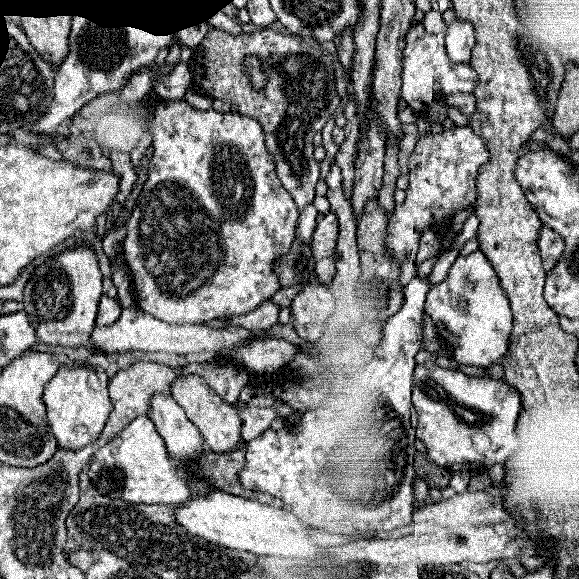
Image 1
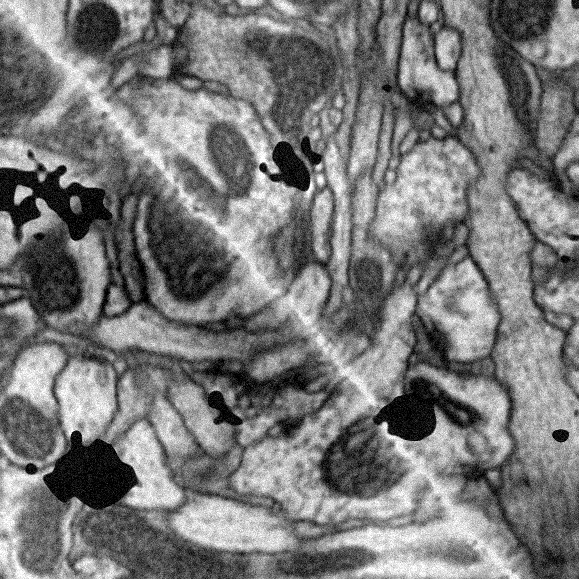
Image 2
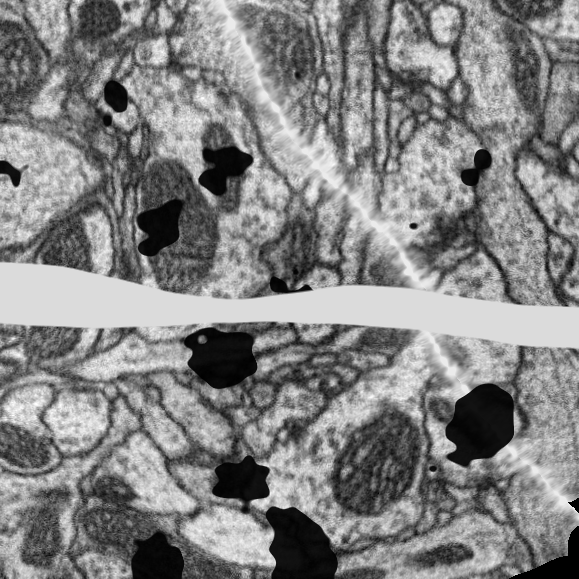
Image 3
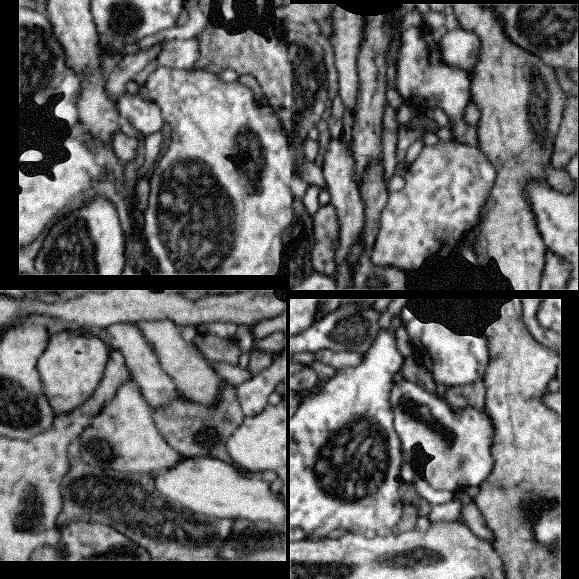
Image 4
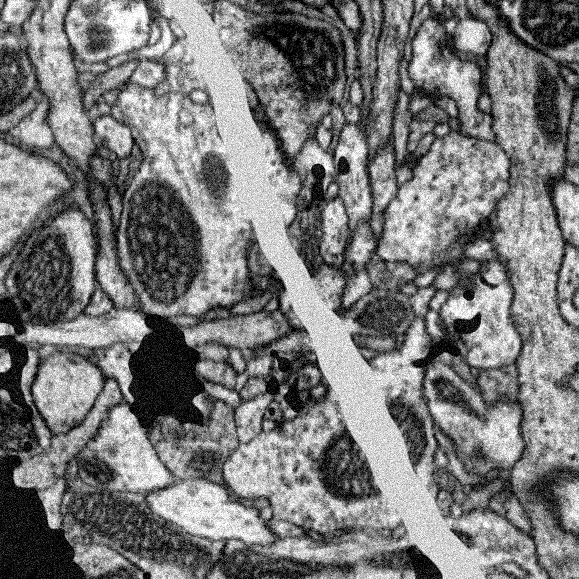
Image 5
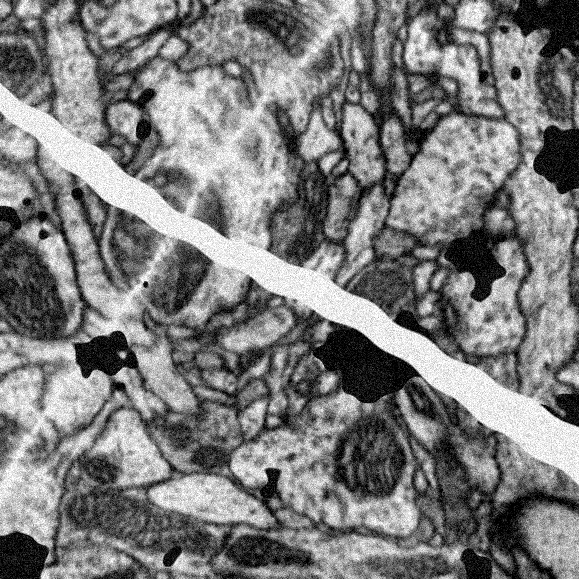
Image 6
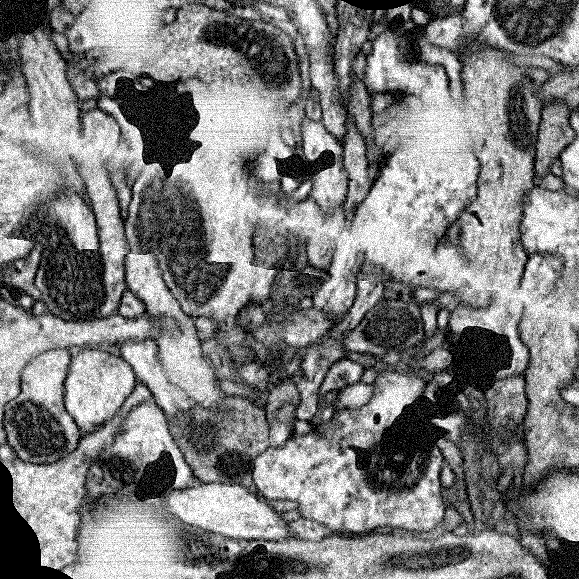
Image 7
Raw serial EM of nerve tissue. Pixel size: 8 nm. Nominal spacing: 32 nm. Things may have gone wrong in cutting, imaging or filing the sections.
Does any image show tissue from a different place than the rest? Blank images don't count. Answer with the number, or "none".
none

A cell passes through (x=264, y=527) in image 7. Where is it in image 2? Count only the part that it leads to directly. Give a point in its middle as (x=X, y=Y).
(x=217, y=523)

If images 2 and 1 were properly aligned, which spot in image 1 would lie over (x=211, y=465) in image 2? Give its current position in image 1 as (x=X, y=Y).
(x=215, y=458)

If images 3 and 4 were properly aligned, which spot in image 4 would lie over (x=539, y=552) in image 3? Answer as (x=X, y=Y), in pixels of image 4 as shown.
(x=515, y=567)

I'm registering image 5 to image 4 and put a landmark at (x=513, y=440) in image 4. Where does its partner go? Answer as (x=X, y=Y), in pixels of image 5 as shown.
(x=545, y=424)

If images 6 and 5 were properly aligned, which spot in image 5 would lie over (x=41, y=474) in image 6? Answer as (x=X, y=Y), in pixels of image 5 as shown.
(x=38, y=470)

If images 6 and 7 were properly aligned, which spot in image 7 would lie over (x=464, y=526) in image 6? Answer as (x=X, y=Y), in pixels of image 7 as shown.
(x=491, y=510)

